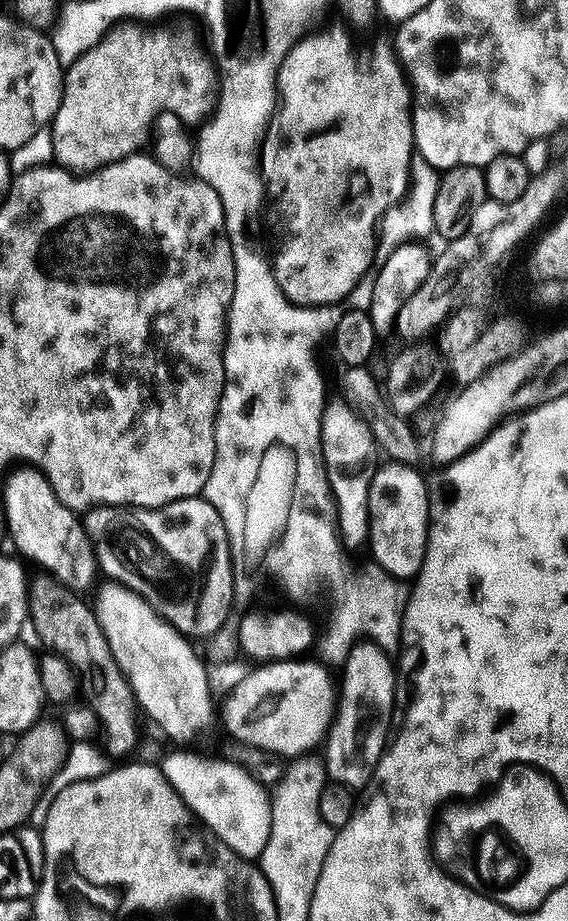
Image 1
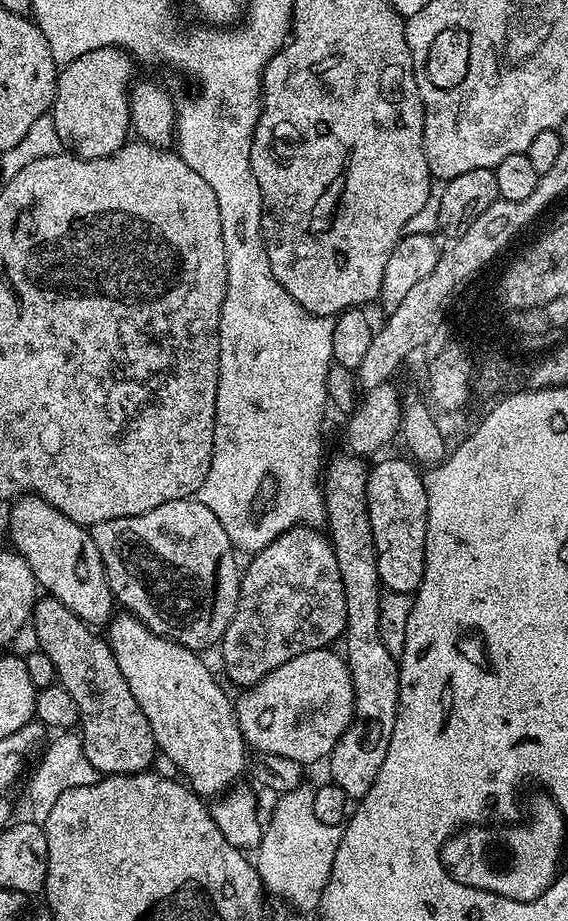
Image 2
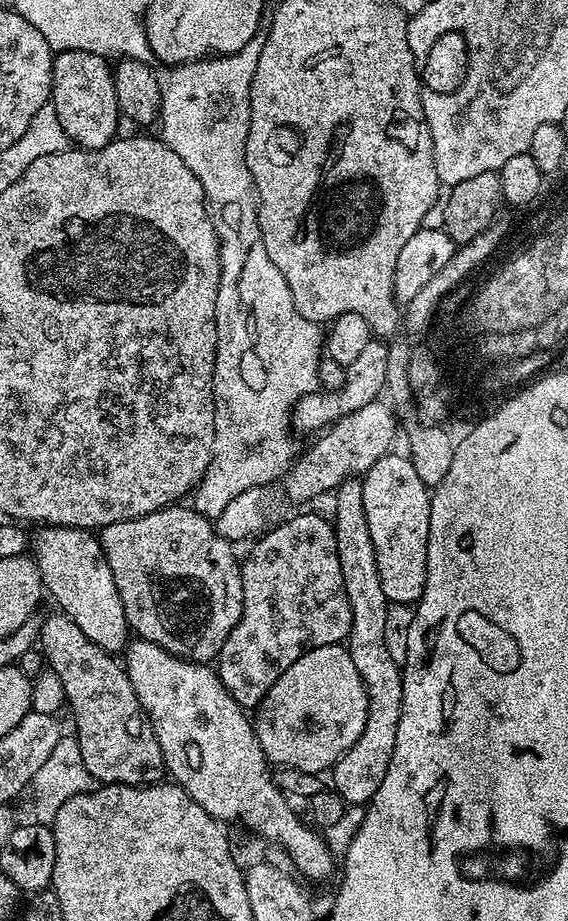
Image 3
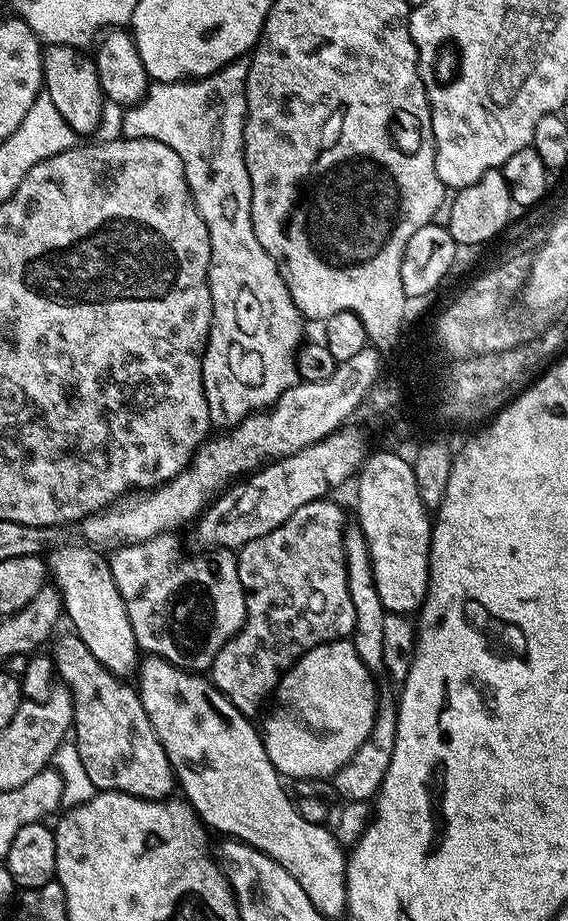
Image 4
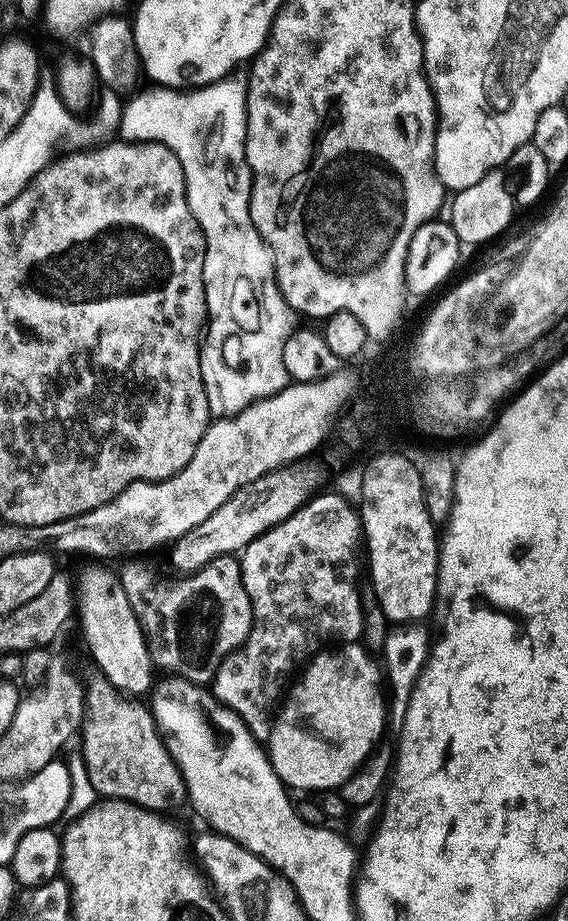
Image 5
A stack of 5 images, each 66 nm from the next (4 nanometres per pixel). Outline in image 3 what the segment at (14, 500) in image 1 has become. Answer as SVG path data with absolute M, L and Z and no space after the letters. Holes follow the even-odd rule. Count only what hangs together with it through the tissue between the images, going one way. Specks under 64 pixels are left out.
M44 526L37 532L30 552L41 574L43 591L56 599L55 607L69 616L86 638L102 650L123 653L130 640L128 619L99 539L87 528Z

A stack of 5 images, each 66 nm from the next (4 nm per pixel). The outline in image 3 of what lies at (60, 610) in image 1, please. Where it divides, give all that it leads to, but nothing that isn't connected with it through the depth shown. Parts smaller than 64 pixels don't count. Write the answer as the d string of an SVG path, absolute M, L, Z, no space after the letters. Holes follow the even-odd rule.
M59 610L53 613L40 624L38 648L47 667L62 682L67 707L72 707L76 723L74 737L89 774L101 785L157 783L166 772L164 755L123 663L86 638L69 616Z

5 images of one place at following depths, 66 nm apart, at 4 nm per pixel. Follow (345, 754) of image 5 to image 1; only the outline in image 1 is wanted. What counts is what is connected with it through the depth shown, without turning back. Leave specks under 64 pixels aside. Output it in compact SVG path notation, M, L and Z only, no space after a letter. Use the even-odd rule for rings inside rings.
M293 658L260 664L237 682L220 706L220 720L223 720L233 741L258 747L277 754L280 758L307 755L315 749L314 746L319 747L324 742L335 716L338 688L327 665L318 660L312 662L306 659L308 658Z

